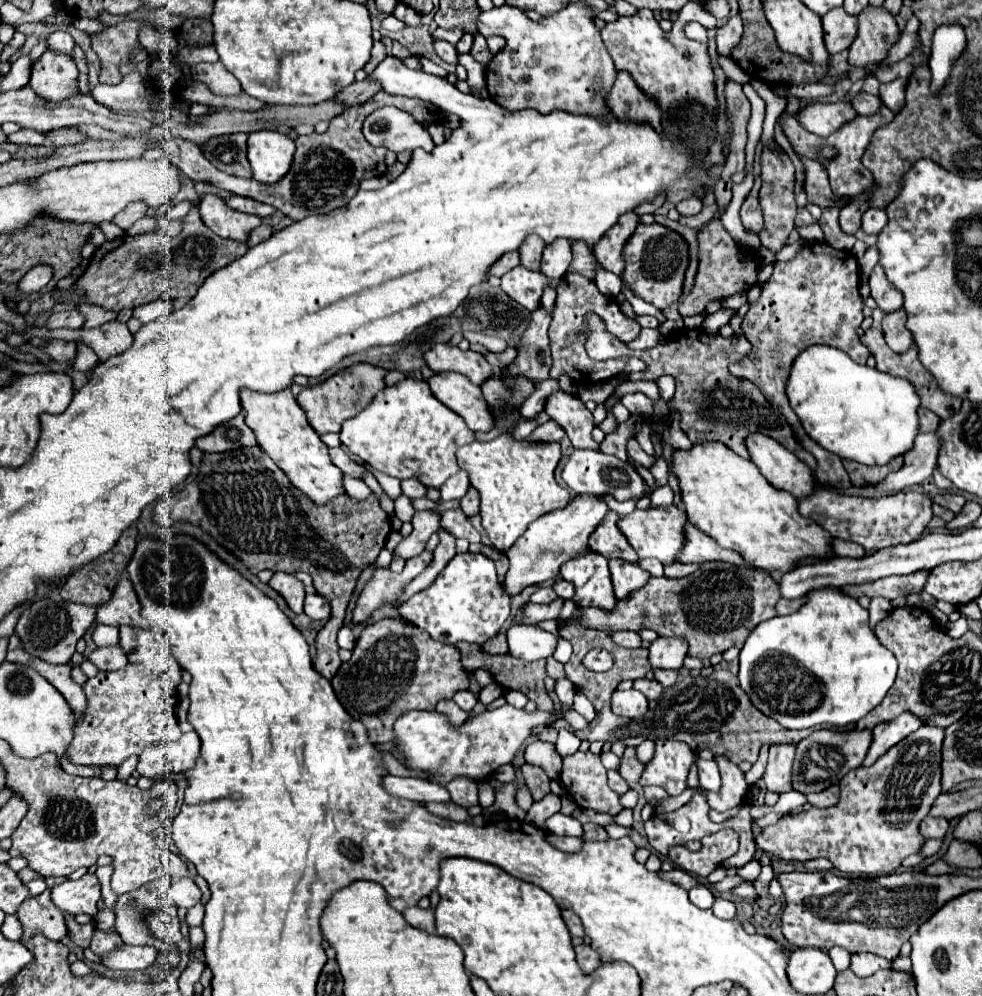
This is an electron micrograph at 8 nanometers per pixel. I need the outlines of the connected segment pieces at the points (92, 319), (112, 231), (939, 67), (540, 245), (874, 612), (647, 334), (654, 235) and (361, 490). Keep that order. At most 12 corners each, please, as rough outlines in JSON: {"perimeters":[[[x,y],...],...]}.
{"perimeters":[[[76,304],[84,314],[84,328],[100,326],[116,318],[114,312],[100,306]],[[102,222],[100,228],[106,240],[124,236],[120,226],[114,222]],[[960,24],[936,28],[930,46],[930,90],[938,94],[966,52]],[[528,236],[520,246],[522,266],[540,272],[544,242]],[[872,598],[870,626],[886,618],[892,604],[886,598]],[[642,328],[640,336],[628,342],[632,350],[650,350],[658,344],[660,332]],[[640,224],[622,280],[660,310],[680,300],[690,258],[678,232]],[[344,476],[348,496],[364,502],[372,490],[362,480]]]}

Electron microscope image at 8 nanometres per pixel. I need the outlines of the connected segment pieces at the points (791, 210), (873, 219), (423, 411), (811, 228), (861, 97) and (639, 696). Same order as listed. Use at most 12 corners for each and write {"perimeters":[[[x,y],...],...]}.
{"perimeters":[[[762,152],[760,244],[780,252],[794,230],[794,166]],[[868,208],[862,230],[878,234],[886,226],[884,208]],[[424,380],[384,388],[340,430],[374,470],[440,488],[474,440]],[[819,224],[797,227],[799,235],[810,243],[824,243]],[[860,92],[852,102],[858,114],[876,114],[878,96]],[[636,690],[614,692],[612,712],[644,716],[648,700]]]}

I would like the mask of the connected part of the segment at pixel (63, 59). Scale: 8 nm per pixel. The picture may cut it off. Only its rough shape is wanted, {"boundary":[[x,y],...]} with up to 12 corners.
{"boundary":[[44,52],[30,86],[46,102],[78,94],[70,56]]}

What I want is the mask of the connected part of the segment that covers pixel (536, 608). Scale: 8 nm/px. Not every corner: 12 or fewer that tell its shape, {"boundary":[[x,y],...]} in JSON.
{"boundary":[[564,600],[526,604],[526,624],[556,620]]}

